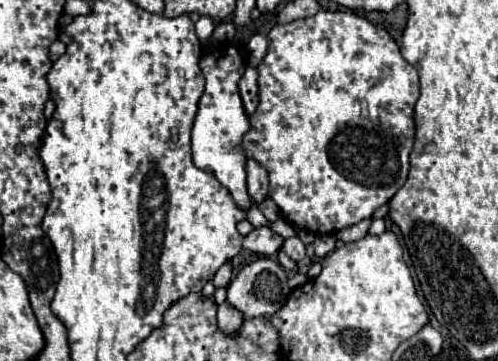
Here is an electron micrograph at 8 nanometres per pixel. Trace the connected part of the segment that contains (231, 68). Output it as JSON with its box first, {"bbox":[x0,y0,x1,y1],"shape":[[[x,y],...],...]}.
{"bbox":[192,46,252,208],"shape":[[[216,46],[202,56],[200,68],[206,78],[206,90],[192,128],[192,158],[198,168],[214,174],[228,188],[240,208],[246,208],[252,202],[246,192],[246,156],[238,150],[244,132],[250,128],[238,94],[238,80],[246,70],[246,60],[242,50],[234,46]]]}

